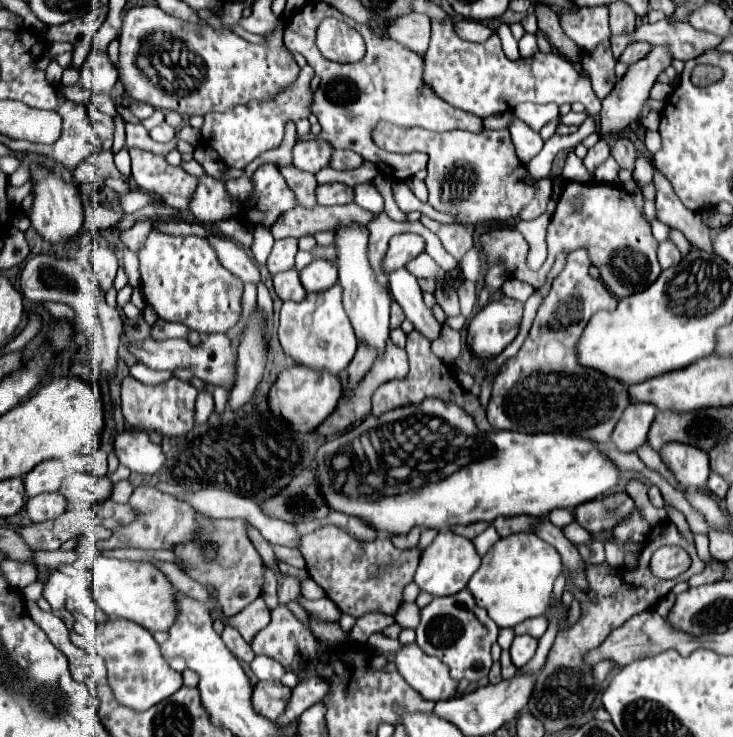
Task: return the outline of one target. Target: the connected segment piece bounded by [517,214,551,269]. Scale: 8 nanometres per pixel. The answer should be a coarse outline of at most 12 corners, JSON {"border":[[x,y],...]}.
{"border":[[551,216],[519,222],[529,244],[527,264],[539,269],[547,257]]}

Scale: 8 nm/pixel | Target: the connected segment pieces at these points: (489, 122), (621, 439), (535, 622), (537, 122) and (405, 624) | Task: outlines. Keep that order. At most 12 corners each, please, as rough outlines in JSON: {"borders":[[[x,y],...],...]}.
{"borders":[[[513,112],[489,116],[483,124],[489,130],[509,128]],[[631,404],[611,434],[621,452],[645,444],[655,406]],[[545,616],[517,624],[515,634],[541,638],[547,630]],[[525,102],[515,116],[539,132],[547,122],[559,120],[557,104]],[[403,604],[395,614],[401,628],[419,624],[421,608],[417,604]]]}

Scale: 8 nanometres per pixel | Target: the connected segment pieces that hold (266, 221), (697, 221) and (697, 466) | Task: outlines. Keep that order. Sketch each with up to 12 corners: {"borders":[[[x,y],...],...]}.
{"borders":[[[277,164],[253,174],[255,190],[243,206],[251,224],[271,226],[295,208]],[[655,172],[659,220],[691,244],[713,252],[701,214],[687,210]],[[663,444],[663,462],[687,488],[705,488],[709,456],[691,444]]]}

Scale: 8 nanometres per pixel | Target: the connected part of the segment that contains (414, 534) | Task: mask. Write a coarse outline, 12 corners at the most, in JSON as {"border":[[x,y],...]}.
{"border":[[413,528],[405,536],[391,536],[397,548],[417,546],[421,528]]}

